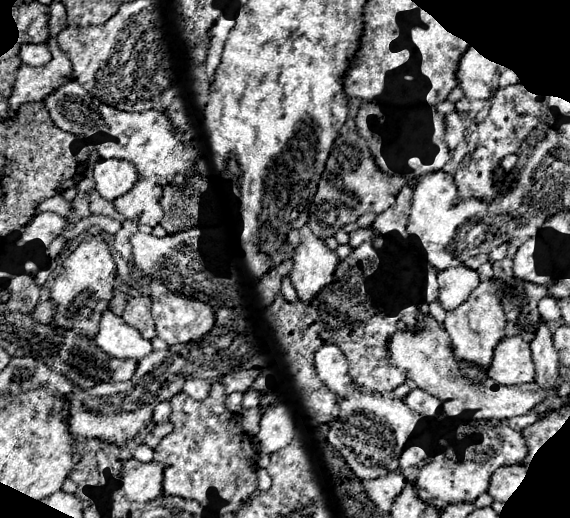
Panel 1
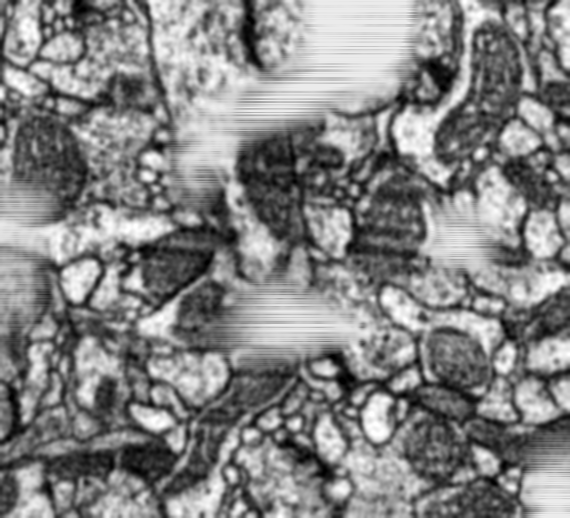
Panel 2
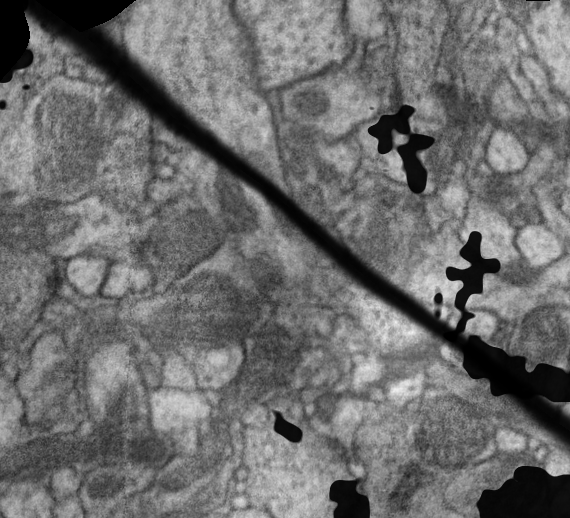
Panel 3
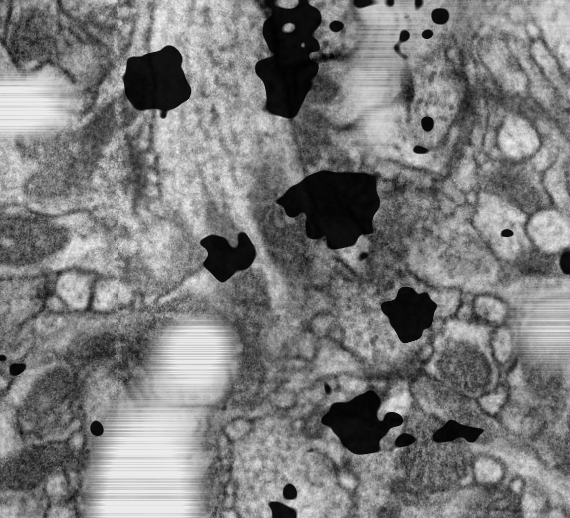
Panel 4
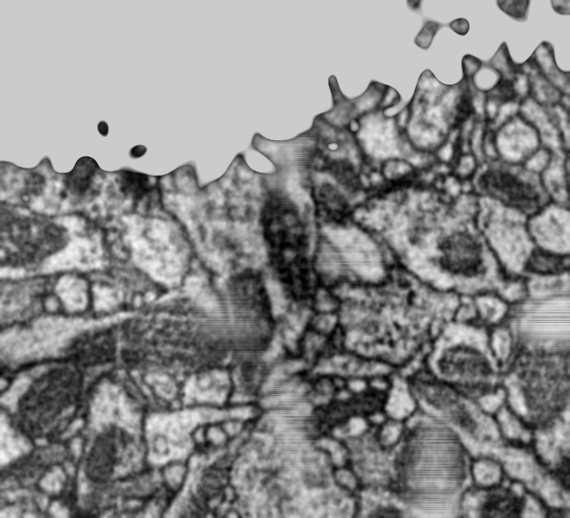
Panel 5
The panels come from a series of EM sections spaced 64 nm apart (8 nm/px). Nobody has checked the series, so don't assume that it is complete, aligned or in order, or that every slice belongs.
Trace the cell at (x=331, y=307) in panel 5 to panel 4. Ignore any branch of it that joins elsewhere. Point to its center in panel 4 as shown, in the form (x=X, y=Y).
(x=320, y=302)

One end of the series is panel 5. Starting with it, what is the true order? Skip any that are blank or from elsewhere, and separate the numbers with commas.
5, 4, 3, 1, 2

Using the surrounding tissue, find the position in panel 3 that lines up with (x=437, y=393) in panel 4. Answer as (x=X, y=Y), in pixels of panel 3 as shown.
(x=452, y=374)

